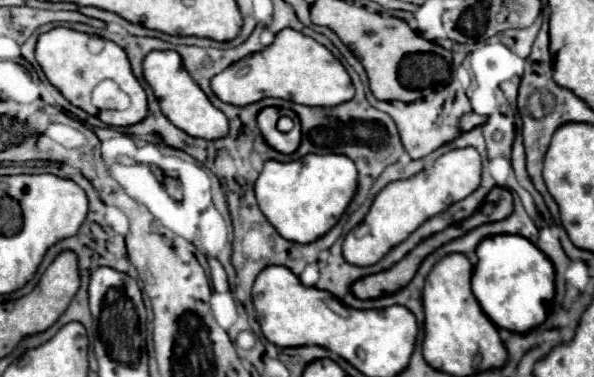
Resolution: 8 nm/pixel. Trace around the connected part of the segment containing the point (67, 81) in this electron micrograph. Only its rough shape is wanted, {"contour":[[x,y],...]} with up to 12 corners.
{"contour":[[58,26],[38,38],[36,60],[70,104],[90,114],[96,82],[130,96],[124,112],[98,112],[132,126],[148,112],[126,52]]}

